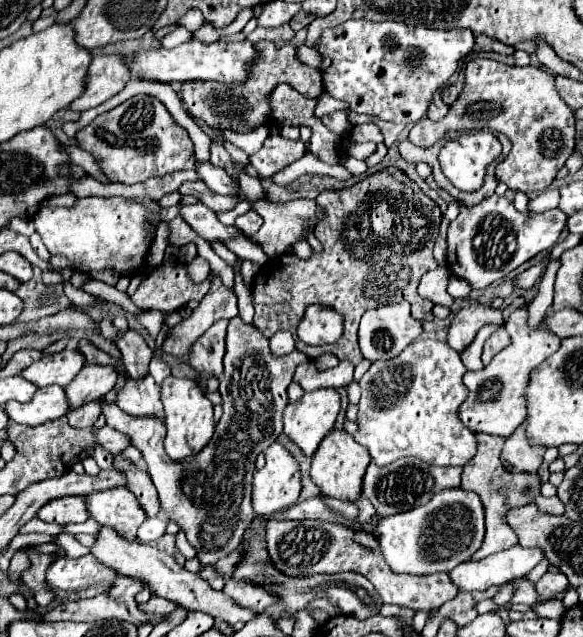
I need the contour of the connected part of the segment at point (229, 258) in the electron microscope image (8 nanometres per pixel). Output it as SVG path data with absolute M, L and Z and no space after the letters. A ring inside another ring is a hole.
M215 241L215 243L211 243L213 245L213 249L215 249L215 253L231 267L231 269L235 269L235 265L237 265L237 261L239 261L239 257L235 255L235 253L231 253L223 243L219 243L219 241Z

